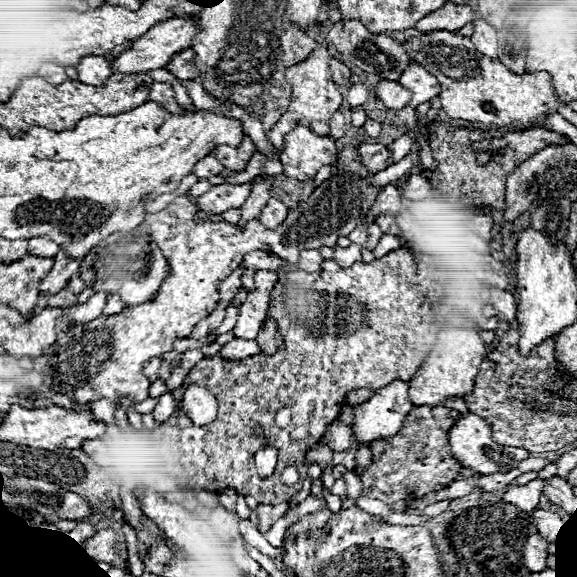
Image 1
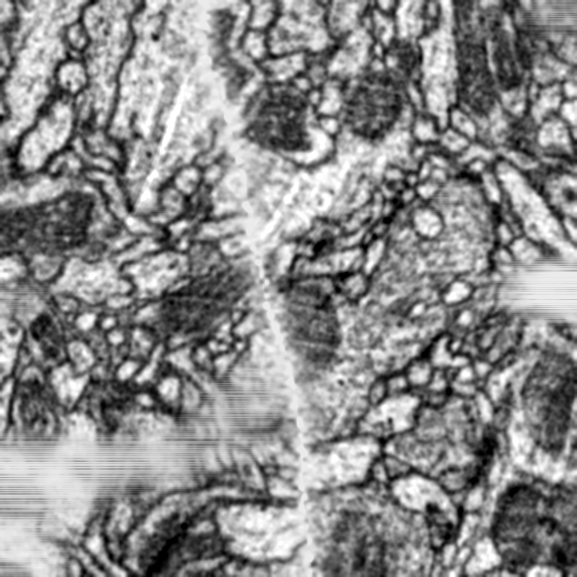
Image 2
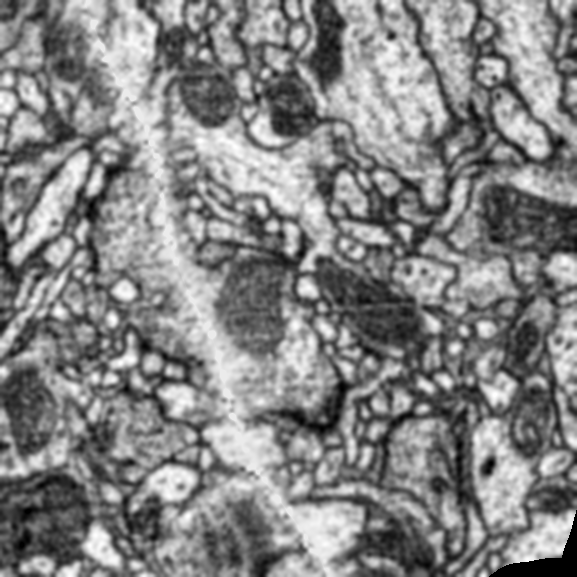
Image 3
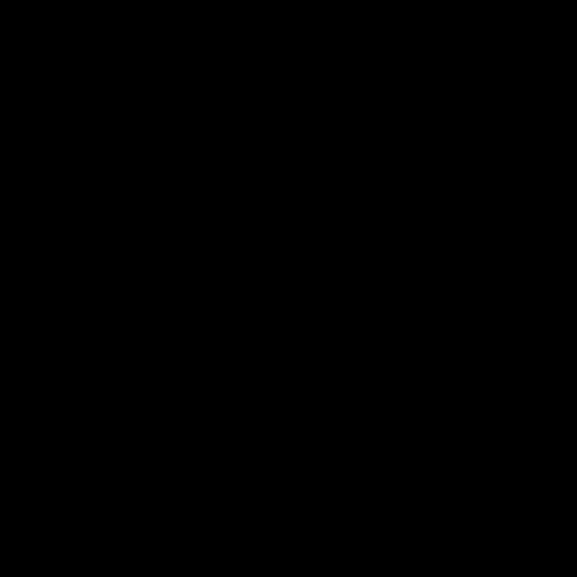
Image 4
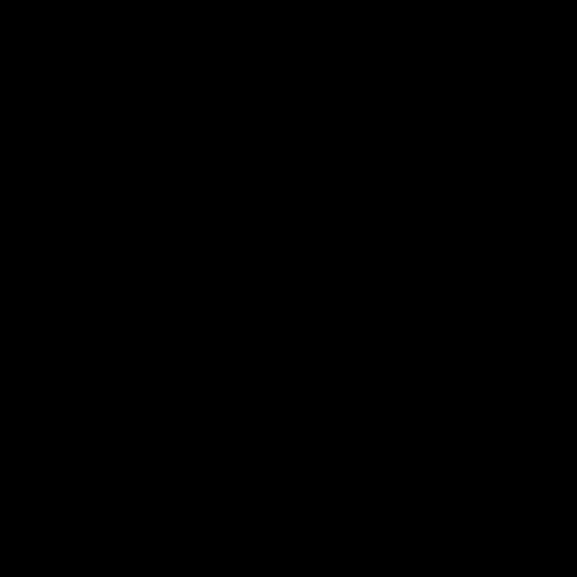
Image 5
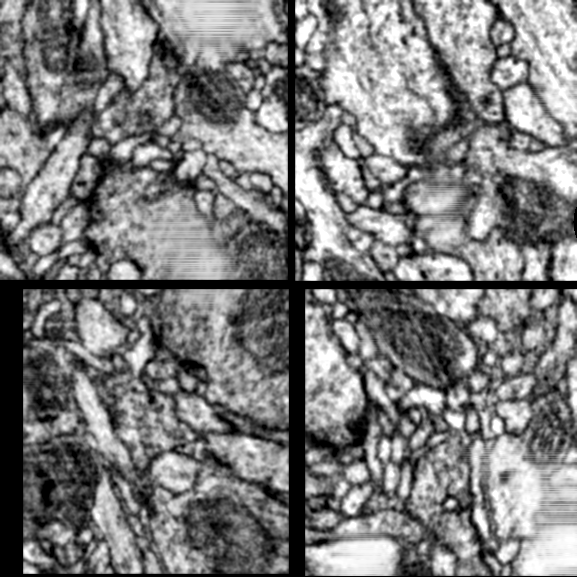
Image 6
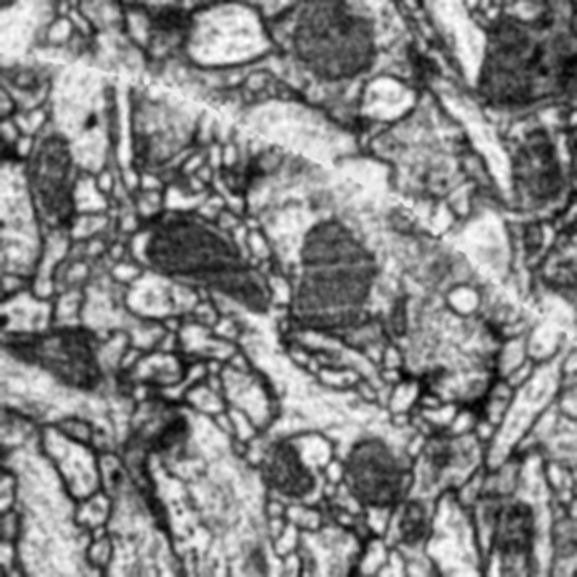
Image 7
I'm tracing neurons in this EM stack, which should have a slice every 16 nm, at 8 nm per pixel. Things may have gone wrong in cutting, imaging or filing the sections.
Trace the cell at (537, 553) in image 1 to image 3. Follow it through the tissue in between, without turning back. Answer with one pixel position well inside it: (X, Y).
(41, 565)

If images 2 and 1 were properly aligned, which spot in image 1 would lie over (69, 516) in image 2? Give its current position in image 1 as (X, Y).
(528, 98)

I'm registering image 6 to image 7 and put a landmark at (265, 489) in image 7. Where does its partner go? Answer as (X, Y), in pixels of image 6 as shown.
(325, 79)

